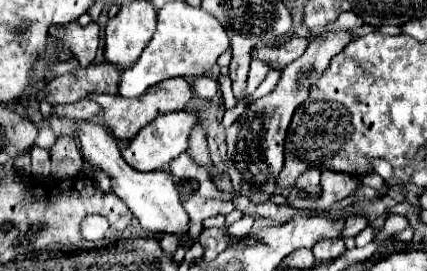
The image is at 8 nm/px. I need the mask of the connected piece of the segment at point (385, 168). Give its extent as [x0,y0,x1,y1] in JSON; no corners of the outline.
[373,160,393,180]

